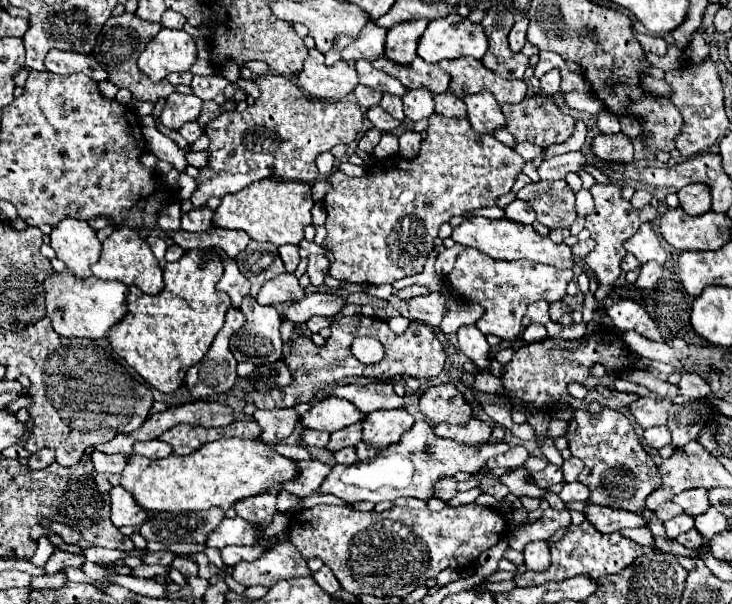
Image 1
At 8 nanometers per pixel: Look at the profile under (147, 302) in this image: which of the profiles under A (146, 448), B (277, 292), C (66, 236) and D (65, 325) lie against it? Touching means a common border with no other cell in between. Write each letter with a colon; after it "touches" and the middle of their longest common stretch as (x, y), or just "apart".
A: apart
B: apart
C: apart
D: touches (124, 315)

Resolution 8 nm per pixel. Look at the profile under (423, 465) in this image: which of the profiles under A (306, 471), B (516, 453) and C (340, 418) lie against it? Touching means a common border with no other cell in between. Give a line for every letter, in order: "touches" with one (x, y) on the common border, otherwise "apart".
A: touches (323, 480)
B: touches (497, 455)
C: apart

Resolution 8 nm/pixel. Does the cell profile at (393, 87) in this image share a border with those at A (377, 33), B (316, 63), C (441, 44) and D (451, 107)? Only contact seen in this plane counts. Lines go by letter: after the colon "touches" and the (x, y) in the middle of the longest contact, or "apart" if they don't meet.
A: touches (364, 60)
B: touches (356, 72)
C: apart
D: apart

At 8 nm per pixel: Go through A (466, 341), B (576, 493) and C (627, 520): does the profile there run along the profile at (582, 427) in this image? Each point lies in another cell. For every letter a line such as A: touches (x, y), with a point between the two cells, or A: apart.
A: apart
B: touches (586, 486)
C: touches (614, 507)

